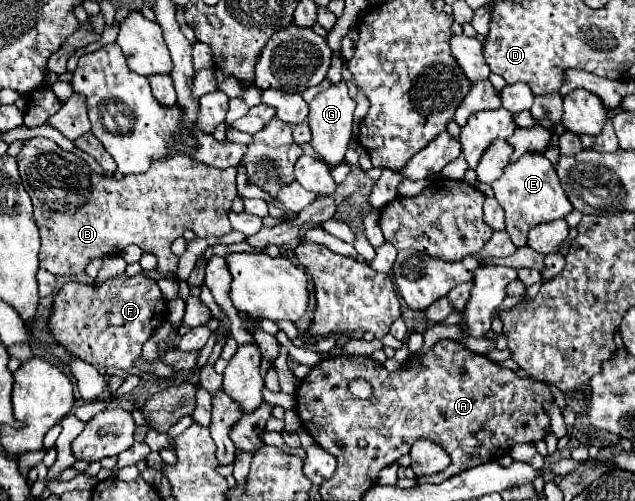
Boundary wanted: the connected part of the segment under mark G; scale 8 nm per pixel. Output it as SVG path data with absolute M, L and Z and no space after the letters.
M344 81L332 83L328 89L320 91L312 101L310 101L310 113L308 113L308 125L312 129L312 149L316 155L328 163L328 167L336 167L342 163L348 141L350 141L350 131L352 131L352 113L356 109L356 101L348 95L348 85Z

